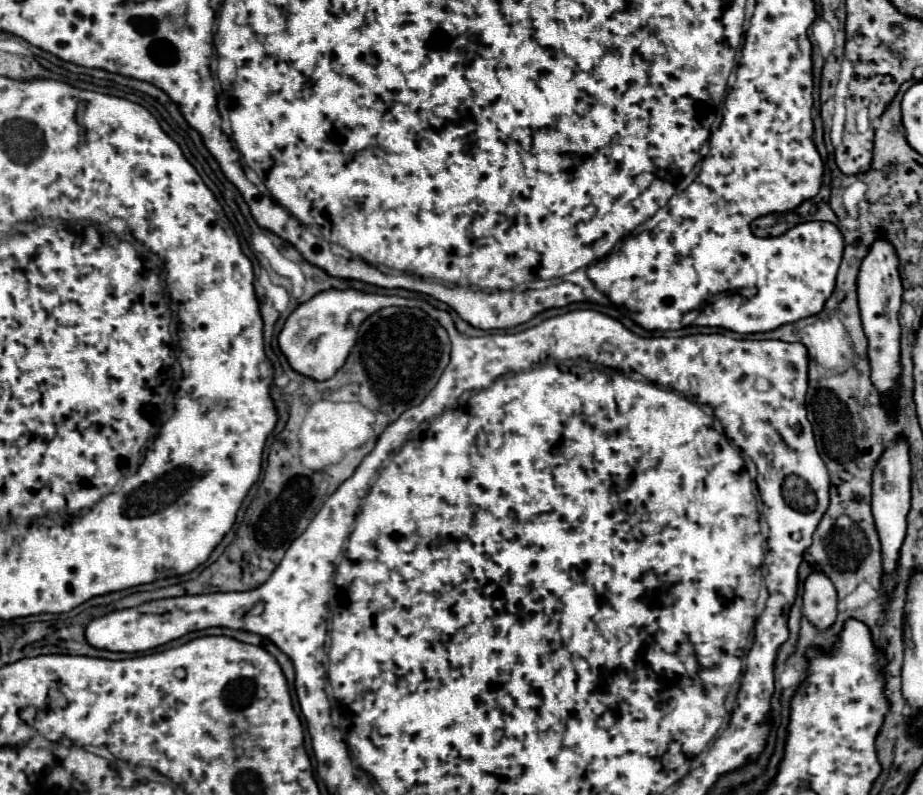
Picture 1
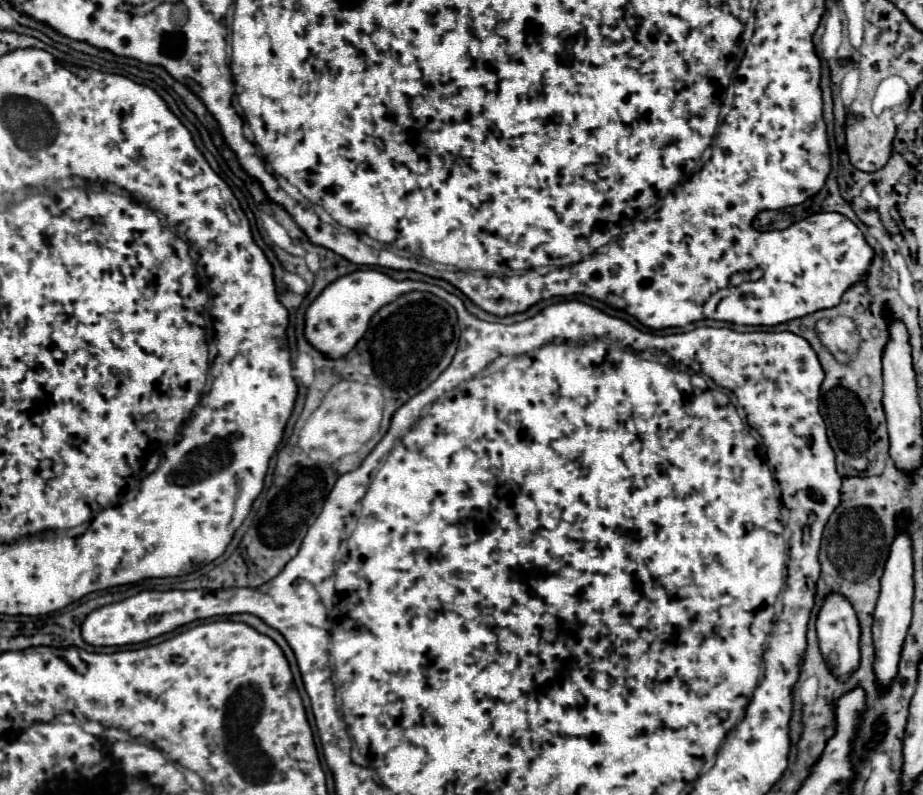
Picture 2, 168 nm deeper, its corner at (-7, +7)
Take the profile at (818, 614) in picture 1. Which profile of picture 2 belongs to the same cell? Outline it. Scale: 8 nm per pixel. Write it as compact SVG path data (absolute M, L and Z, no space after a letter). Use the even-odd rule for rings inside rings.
M830 594L826 598L816 620L816 630L818 630L818 640L820 640L820 652L826 664L830 666L832 674L840 678L840 676L848 676L856 672L856 668L860 666L860 626L858 626L858 618L852 604L848 604L844 596Z

